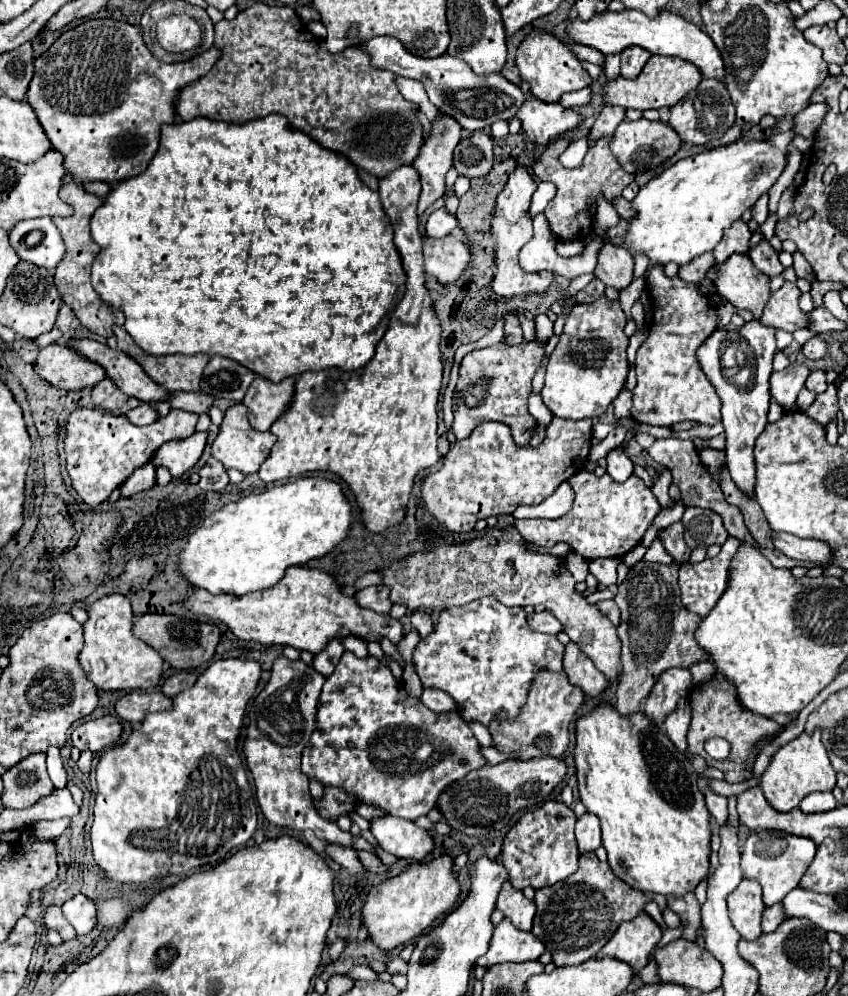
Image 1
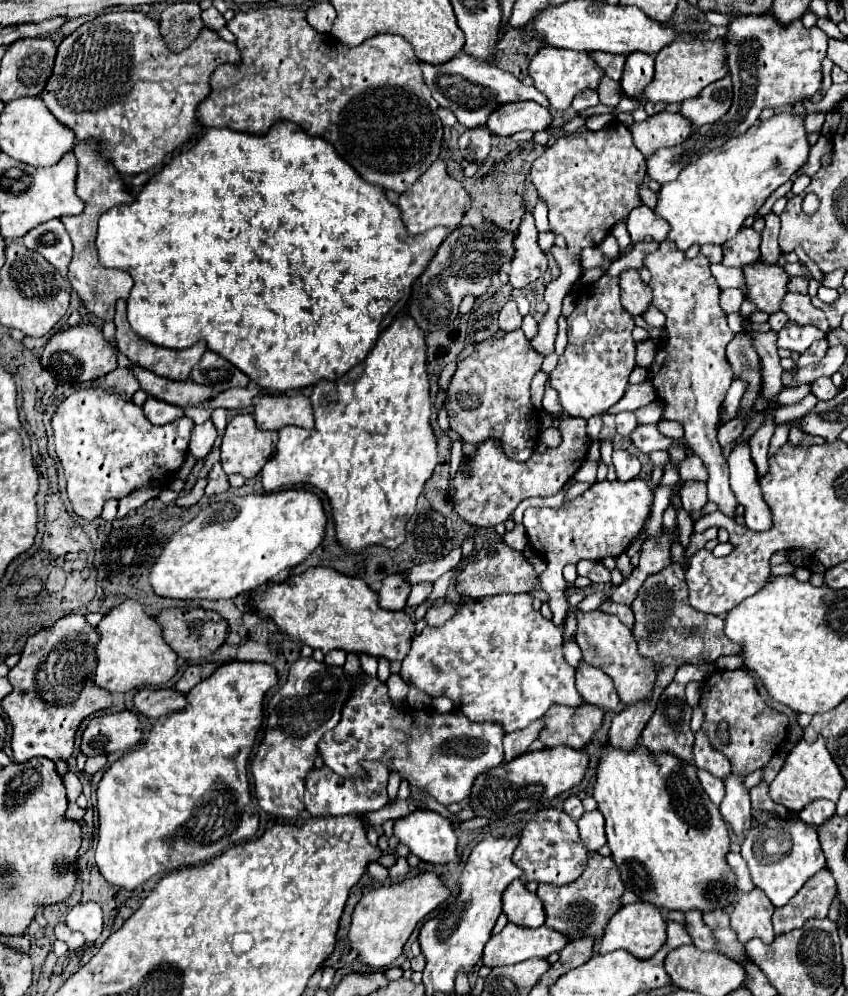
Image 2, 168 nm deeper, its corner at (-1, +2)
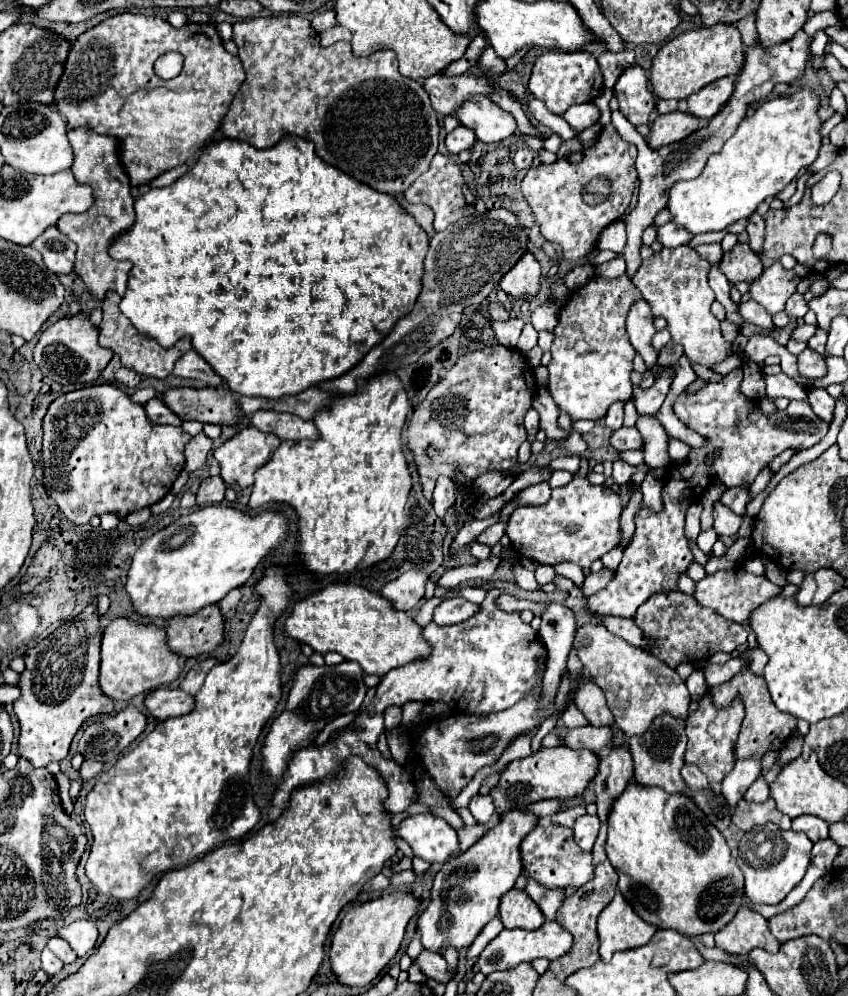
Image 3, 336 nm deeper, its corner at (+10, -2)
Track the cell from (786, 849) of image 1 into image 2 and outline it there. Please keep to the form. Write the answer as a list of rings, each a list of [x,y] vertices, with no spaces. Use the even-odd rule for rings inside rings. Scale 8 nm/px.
[[[769,820],[751,828],[741,844],[741,854],[747,860],[753,884],[765,892],[773,906],[785,906],[803,884],[825,868],[825,856],[819,846],[817,830],[803,824],[801,820]]]

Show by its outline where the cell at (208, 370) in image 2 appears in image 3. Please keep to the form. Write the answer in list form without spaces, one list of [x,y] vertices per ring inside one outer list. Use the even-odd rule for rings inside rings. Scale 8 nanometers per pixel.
[[[194,350],[186,352],[174,366],[174,374],[180,376],[180,378],[194,378],[194,380],[200,380],[204,382],[206,386],[220,386],[222,384],[222,378],[210,368],[210,364],[200,356],[196,354]]]

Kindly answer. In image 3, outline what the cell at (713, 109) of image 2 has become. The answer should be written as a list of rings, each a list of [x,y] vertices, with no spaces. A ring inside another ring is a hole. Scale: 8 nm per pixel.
[[[734,76],[720,78],[708,84],[706,88],[702,88],[700,92],[696,92],[694,96],[690,96],[686,100],[688,104],[686,112],[700,120],[710,120],[728,102],[732,90],[734,90]]]

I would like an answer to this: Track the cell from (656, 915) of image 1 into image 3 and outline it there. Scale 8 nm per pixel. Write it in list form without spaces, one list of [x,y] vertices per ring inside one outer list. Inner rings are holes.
[[[544,922],[538,930],[502,930],[478,956],[478,968],[482,974],[492,974],[496,970],[510,970],[522,962],[532,962],[534,958],[556,960],[564,956],[572,946],[572,934],[558,922]]]

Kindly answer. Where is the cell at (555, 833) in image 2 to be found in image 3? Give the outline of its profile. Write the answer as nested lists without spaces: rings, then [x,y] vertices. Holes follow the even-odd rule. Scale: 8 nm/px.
[[[538,824],[520,844],[522,868],[544,888],[582,886],[592,878],[592,854],[586,854],[572,838],[572,830],[558,824]]]

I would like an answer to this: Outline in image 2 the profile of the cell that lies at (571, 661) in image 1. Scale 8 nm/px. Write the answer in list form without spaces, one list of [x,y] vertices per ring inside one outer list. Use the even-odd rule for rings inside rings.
[[[585,662],[577,668],[577,690],[587,704],[595,704],[601,710],[617,710],[619,706],[619,696],[611,684],[611,678]]]

